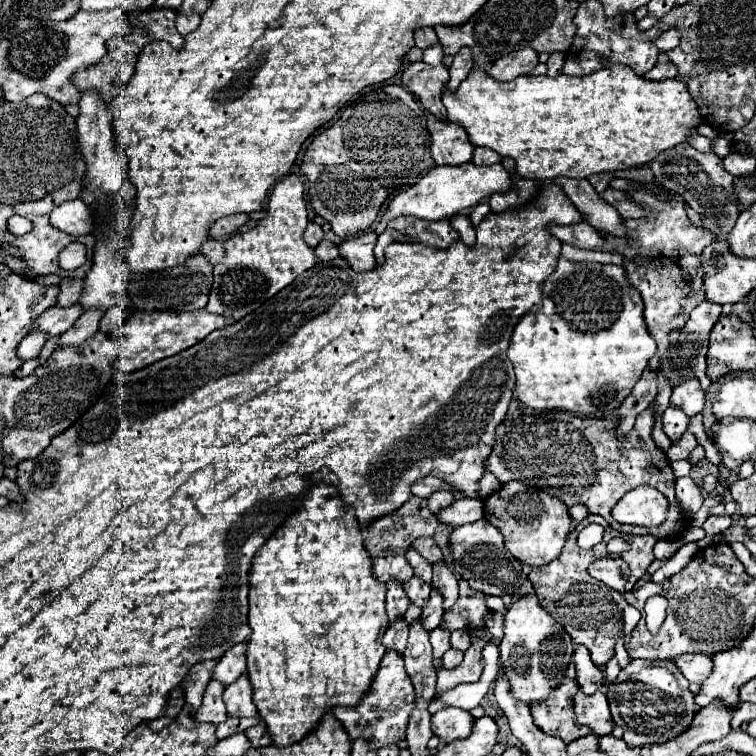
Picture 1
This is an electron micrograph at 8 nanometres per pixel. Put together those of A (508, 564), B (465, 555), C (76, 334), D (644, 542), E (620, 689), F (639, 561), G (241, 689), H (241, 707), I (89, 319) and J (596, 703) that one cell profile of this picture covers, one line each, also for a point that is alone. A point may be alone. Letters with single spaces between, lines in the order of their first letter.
A B
C I
D F
E
G H
J

